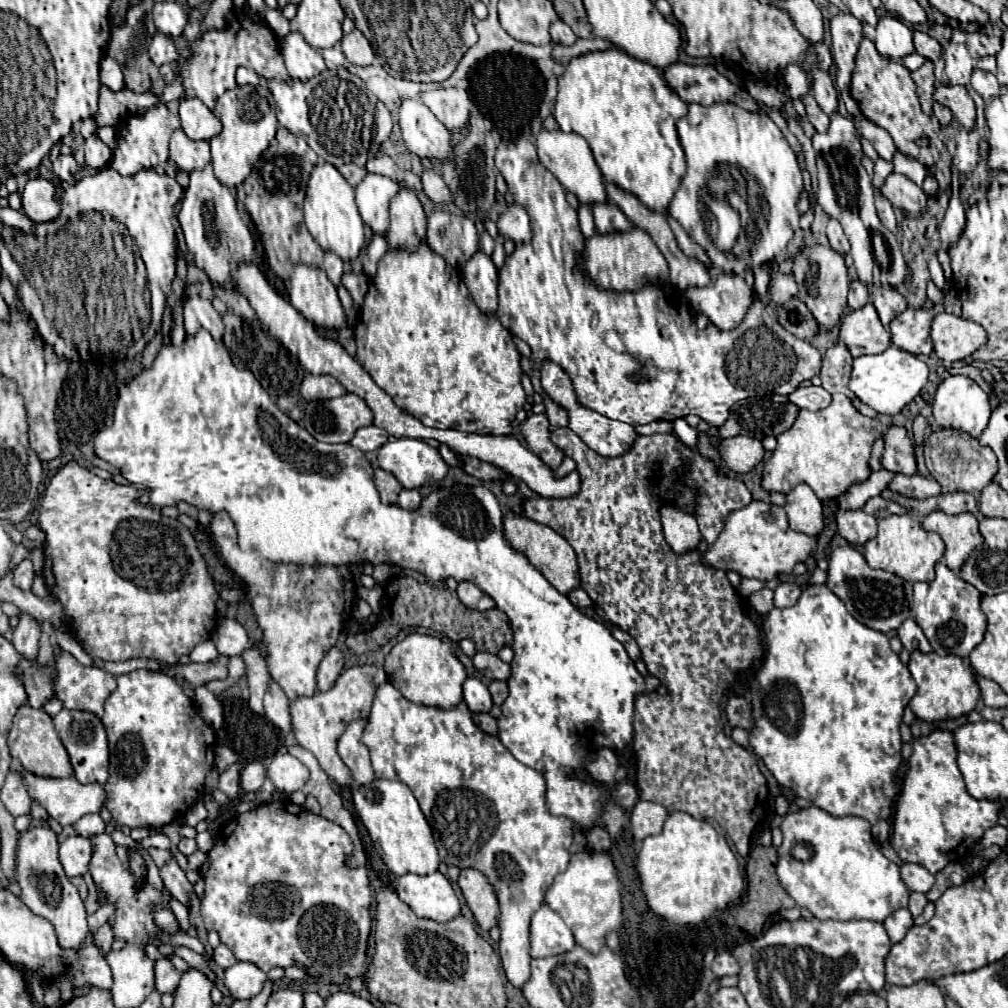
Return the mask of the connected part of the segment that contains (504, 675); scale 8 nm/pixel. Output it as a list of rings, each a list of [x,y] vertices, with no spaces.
[[[479,651],[479,653],[475,653],[473,663],[481,671],[481,675],[485,675],[487,679],[497,679],[497,681],[507,681],[509,679],[509,663],[501,661],[493,653]]]

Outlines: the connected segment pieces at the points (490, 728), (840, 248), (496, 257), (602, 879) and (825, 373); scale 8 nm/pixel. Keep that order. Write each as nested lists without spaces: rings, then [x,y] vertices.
[[[473,713],[473,721],[485,733],[489,733],[489,735],[495,735],[497,733],[497,721],[489,713]]]
[[[829,219],[827,237],[829,237],[831,247],[833,247],[837,253],[841,253],[841,255],[849,253],[849,239],[845,237],[845,233],[843,233],[843,229],[841,229],[841,225],[839,225],[837,219]]]
[[[498,235],[495,239],[495,253],[491,255],[491,259],[493,259],[495,267],[501,267],[501,265],[504,265],[505,263],[506,255],[503,247],[504,242],[505,239],[501,237],[501,235]]]
[[[585,851],[585,859],[571,861],[569,869],[561,875],[555,877],[551,889],[545,895],[545,903],[549,907],[555,907],[555,911],[563,917],[567,927],[573,931],[575,941],[597,953],[605,937],[611,929],[621,929],[621,915],[619,915],[619,905],[621,905],[621,883],[617,877],[617,869],[609,857],[609,853],[589,853]]]
[[[835,343],[833,347],[827,349],[823,355],[823,367],[821,367],[821,381],[823,387],[829,393],[847,393],[847,381],[851,377],[851,363],[853,357],[845,345]]]

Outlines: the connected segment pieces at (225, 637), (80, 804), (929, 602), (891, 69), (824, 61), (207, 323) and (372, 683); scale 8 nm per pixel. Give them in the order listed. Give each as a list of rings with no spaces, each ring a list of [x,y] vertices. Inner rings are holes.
[[[221,619],[213,639],[221,655],[241,655],[243,649],[251,647],[245,629],[235,619]]]
[[[19,769],[19,773],[23,775],[23,781],[27,785],[27,791],[31,795],[33,801],[37,801],[43,809],[47,809],[47,813],[51,815],[51,819],[55,819],[57,823],[65,825],[73,825],[75,821],[79,821],[83,815],[87,813],[97,813],[103,807],[105,801],[105,793],[103,793],[103,785],[99,783],[91,783],[91,785],[83,785],[79,783],[75,777],[65,777],[65,779],[57,779],[57,777],[41,777],[35,773],[29,773],[25,769]]]
[[[943,563],[935,565],[935,573],[937,573],[935,581],[913,585],[913,591],[915,591],[913,605],[911,605],[913,619],[923,629],[923,633],[929,639],[935,653],[967,657],[975,649],[975,645],[979,645],[983,641],[985,627],[987,627],[987,617],[983,615],[983,611],[979,607],[981,593],[967,581],[959,579]]]
[[[863,39],[861,47],[857,51],[855,57],[855,71],[853,71],[853,81],[851,81],[851,97],[859,103],[861,113],[873,121],[875,125],[883,127],[885,131],[889,131],[889,135],[893,137],[897,149],[903,155],[909,155],[913,159],[917,159],[919,163],[923,163],[927,169],[933,167],[939,161],[939,155],[943,151],[943,129],[937,129],[935,133],[935,123],[933,117],[925,115],[921,111],[919,105],[919,97],[917,97],[917,85],[911,79],[909,69],[905,69],[903,63],[891,63],[887,59],[883,59],[873,41],[871,39]],[[927,135],[931,141],[931,147],[921,149],[915,145],[915,139]]]
[[[817,43],[815,45],[815,51],[817,51],[817,57],[819,57],[819,63],[823,69],[829,69],[833,59],[831,59],[831,53],[829,53],[829,47],[825,47],[823,43]]]
[[[210,282],[192,284],[187,287],[185,294],[189,296],[183,305],[185,331],[193,335],[199,329],[207,329],[215,341],[221,341],[223,321],[221,321],[221,315],[213,309],[214,291]]]
[[[373,665],[351,667],[339,675],[339,679],[335,681],[335,685],[329,691],[317,691],[313,697],[299,697],[289,707],[297,743],[303,749],[309,749],[317,757],[321,769],[341,787],[345,787],[345,785],[349,787],[351,777],[349,777],[349,769],[337,755],[337,741],[351,721],[369,715],[375,687],[381,681],[387,681],[387,675],[381,667],[373,667]]]

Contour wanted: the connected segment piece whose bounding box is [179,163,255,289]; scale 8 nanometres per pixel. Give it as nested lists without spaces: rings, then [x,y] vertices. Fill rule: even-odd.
[[[205,165],[201,171],[189,173],[191,181],[189,187],[185,189],[181,211],[179,211],[179,223],[187,241],[189,251],[195,255],[195,265],[201,267],[211,283],[219,283],[223,287],[235,289],[235,283],[229,275],[231,267],[239,261],[255,261],[255,243],[251,239],[251,233],[247,225],[241,221],[237,207],[235,207],[235,197],[231,191],[215,177],[213,165]]]

